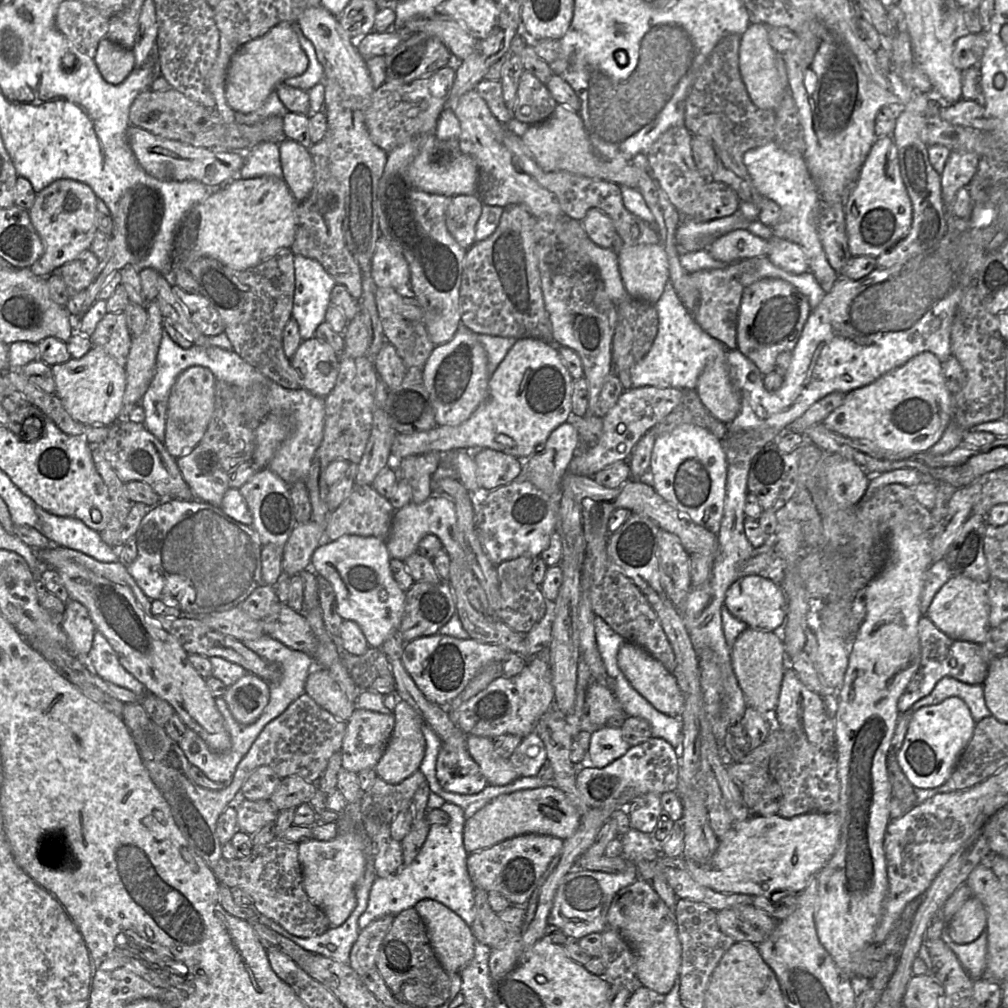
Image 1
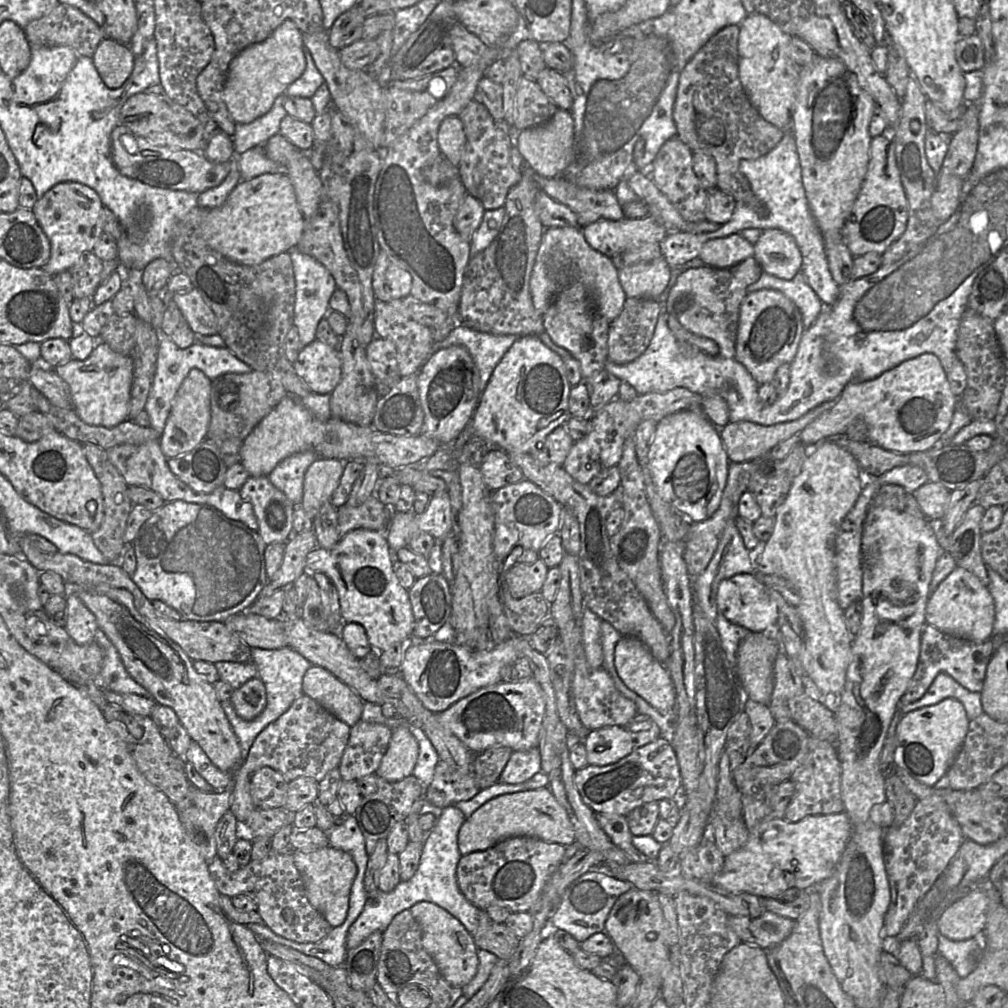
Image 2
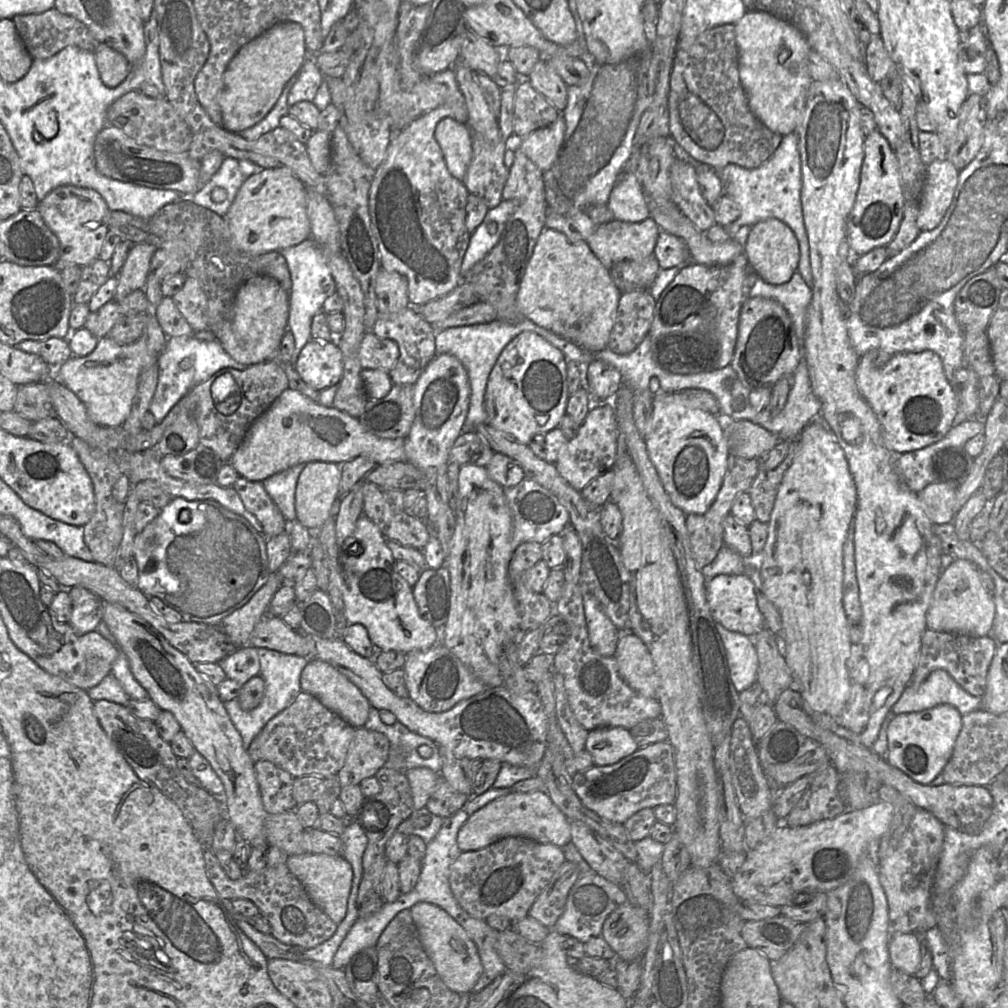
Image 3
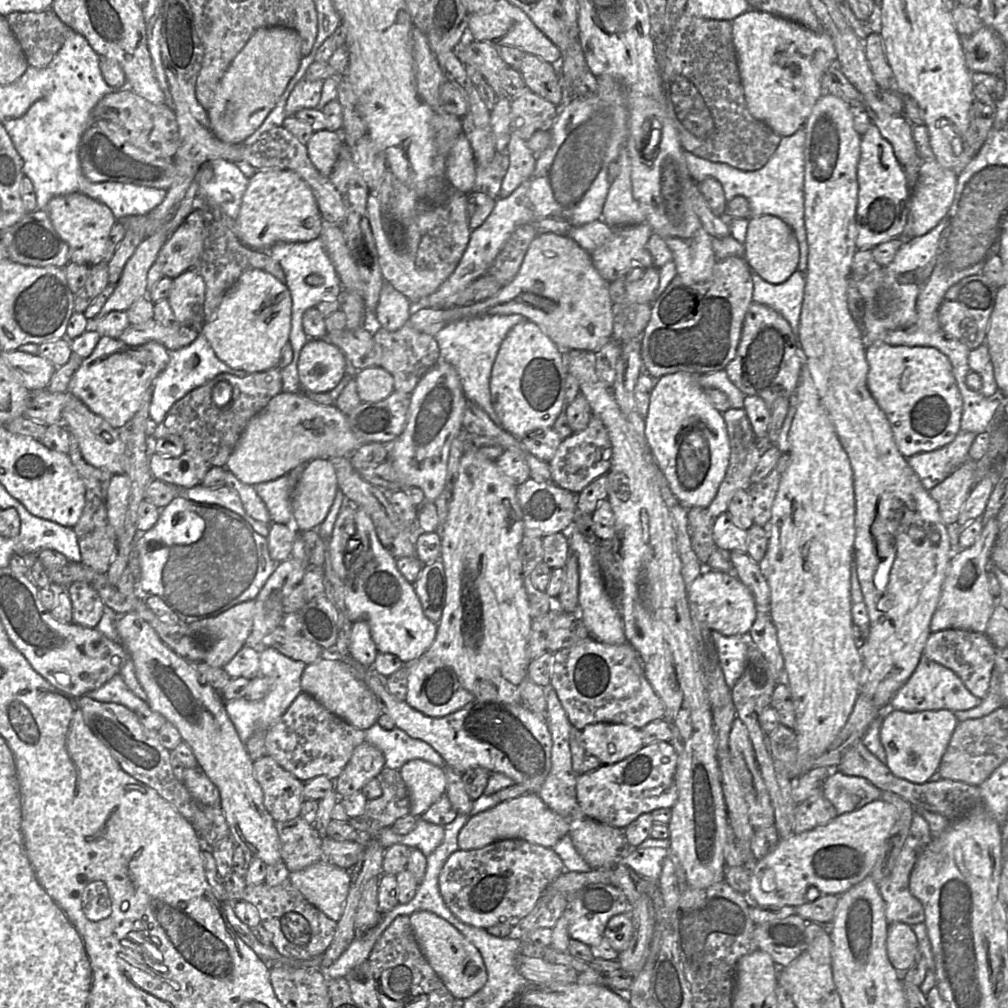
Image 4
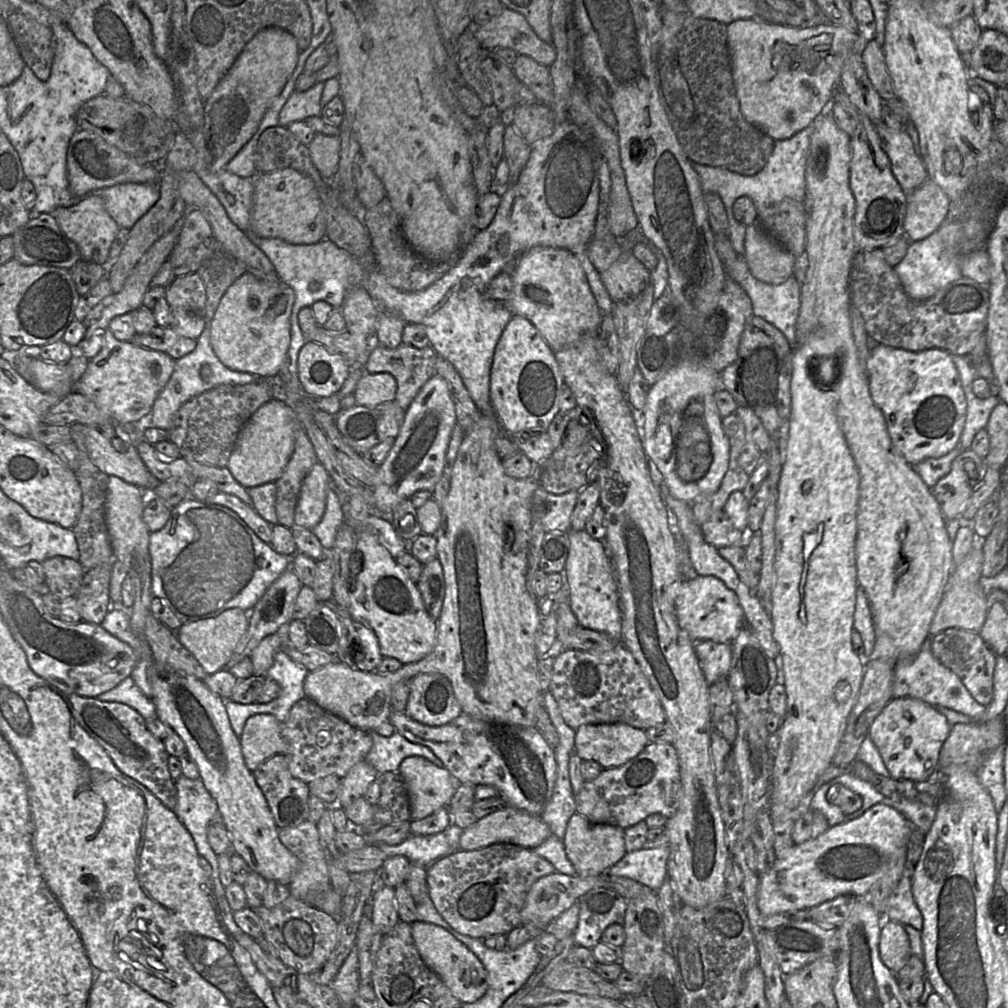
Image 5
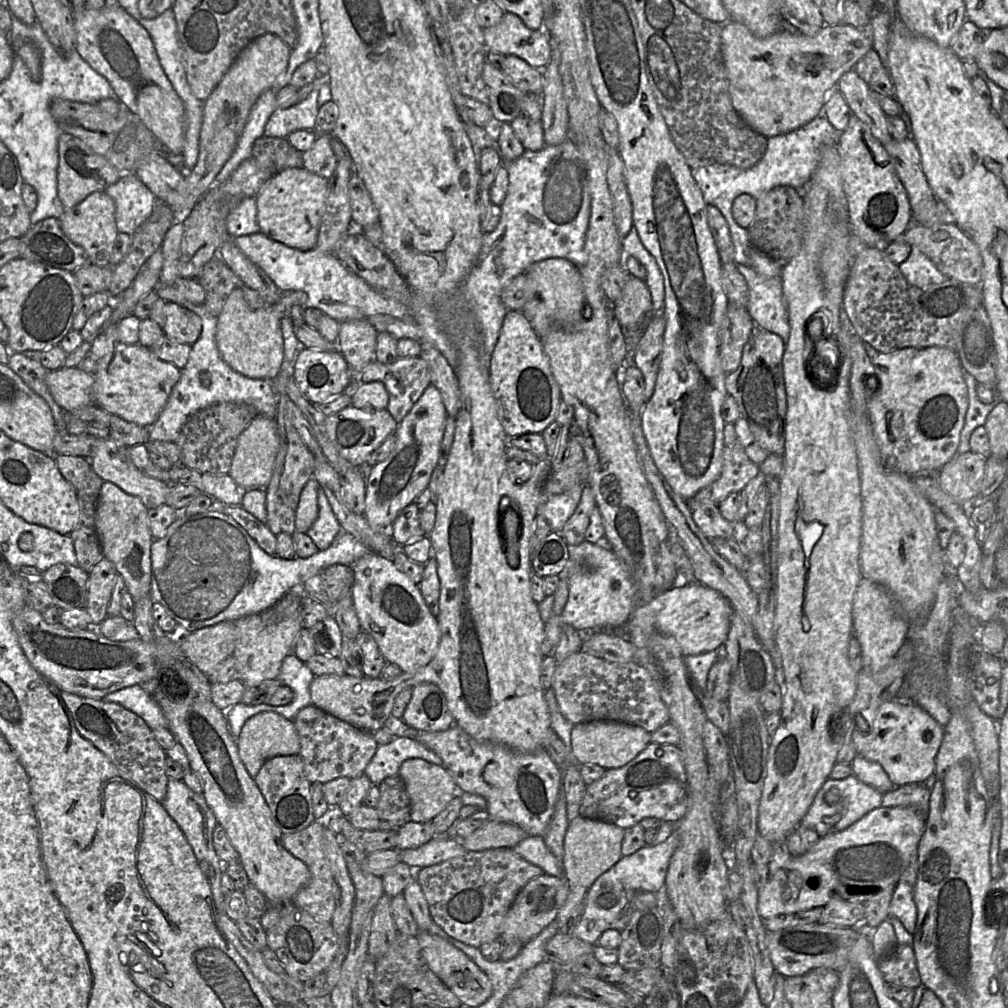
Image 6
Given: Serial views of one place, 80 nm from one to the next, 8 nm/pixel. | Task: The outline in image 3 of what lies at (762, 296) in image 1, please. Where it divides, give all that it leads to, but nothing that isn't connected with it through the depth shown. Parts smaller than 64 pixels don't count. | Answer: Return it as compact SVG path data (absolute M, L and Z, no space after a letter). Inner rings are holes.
M749 297L742 306L738 337L730 366L751 390L772 389L782 377L792 377L802 359L802 344L786 309L767 297Z

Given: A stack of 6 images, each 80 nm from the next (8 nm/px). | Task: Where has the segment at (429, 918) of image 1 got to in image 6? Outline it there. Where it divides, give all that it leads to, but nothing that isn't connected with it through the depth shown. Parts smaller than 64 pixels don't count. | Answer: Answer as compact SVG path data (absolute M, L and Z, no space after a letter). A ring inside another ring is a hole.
M419 930L416 938L430 969L458 997L463 1006L480 1006L491 996L493 988L490 979L462 950L427 931Z

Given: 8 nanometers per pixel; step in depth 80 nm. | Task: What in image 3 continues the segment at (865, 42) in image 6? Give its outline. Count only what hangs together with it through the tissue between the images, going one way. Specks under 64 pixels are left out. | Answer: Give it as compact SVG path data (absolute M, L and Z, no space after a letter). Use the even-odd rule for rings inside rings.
M747 10L735 24L740 83L754 116L772 132L792 133L801 122L813 81L807 68L811 46L793 24L768 12Z

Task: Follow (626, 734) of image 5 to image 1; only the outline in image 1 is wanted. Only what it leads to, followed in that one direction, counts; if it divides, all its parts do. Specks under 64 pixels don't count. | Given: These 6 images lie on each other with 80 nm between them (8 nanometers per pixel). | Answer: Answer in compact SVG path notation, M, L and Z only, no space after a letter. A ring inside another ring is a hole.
M603 726L591 733L588 762L594 768L604 768L622 757L631 746L623 739L621 727Z

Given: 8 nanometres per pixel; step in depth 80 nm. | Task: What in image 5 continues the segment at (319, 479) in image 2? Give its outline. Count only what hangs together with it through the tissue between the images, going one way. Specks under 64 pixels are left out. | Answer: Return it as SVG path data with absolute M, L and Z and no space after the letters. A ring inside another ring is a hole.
M317 462L302 482L295 509L294 528L312 530L322 519L327 491L332 486L325 467Z

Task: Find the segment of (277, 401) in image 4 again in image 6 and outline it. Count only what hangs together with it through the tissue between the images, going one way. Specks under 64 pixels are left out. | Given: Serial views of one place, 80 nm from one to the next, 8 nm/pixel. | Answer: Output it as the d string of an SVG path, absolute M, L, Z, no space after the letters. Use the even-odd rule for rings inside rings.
M256 415L239 435L229 476L243 491L265 489L271 480L278 450L279 436L275 419Z

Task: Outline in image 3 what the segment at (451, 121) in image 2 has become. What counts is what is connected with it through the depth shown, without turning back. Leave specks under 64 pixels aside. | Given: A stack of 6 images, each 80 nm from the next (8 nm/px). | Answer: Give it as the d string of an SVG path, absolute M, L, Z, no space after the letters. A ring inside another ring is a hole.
M446 117L436 126L435 139L451 175L462 181L472 159L472 141L466 124Z

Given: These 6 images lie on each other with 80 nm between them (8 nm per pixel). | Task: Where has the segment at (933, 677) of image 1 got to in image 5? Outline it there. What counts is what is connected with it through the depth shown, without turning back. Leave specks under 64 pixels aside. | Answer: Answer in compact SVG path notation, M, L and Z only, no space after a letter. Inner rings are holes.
M950 628L938 635L930 636L930 647L934 657L959 676L973 698L983 706L993 698L993 675L997 656L987 646L979 633L959 628Z

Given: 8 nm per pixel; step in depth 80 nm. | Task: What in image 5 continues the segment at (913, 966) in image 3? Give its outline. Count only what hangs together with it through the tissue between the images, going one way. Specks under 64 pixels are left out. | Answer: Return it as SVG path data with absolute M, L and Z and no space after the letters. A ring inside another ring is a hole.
M884 921L881 925L879 954L892 972L902 969L912 955L909 936L899 922Z

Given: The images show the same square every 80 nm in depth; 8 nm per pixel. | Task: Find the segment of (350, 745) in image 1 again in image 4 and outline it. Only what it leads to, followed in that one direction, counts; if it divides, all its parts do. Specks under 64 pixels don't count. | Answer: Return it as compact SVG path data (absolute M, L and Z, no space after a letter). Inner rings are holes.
M368 742L357 746L335 780L335 791L342 799L362 788L373 778L376 778L385 764L383 753Z

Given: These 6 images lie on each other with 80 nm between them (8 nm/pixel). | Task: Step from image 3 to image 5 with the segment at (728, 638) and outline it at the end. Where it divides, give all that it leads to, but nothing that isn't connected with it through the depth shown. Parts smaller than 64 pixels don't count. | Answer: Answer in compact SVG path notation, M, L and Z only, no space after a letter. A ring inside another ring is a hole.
M711 640L694 641L694 648L708 685L720 678L727 678L732 661L730 643L717 643Z

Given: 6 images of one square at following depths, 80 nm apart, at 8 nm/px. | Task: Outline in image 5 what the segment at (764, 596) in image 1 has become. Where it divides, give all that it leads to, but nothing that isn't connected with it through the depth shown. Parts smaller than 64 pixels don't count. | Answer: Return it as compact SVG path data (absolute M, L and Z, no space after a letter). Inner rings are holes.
M711 575L680 579L680 588L675 599L675 613L679 626L693 641L731 643L744 628L744 613L736 594L723 581Z

